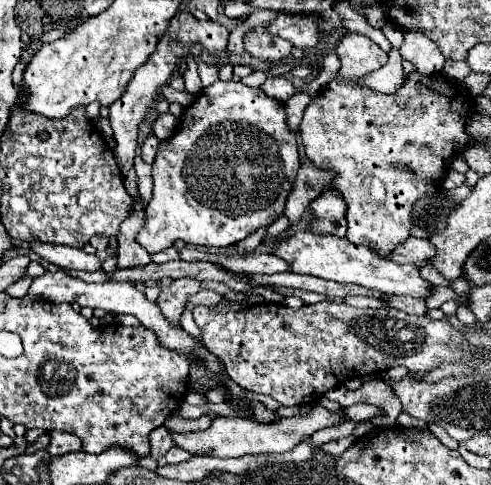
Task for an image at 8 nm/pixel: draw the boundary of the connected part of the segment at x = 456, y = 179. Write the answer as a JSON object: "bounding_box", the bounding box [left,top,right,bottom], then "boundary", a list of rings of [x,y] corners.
{"bounding_box":[442,169,466,189],"boundary":[[[450,169],[450,171],[446,173],[446,177],[444,177],[444,183],[442,183],[442,187],[444,187],[444,189],[460,187],[460,185],[464,183],[464,179],[466,179],[466,177],[464,177],[462,173],[456,173],[456,171],[452,171],[452,169]]]}

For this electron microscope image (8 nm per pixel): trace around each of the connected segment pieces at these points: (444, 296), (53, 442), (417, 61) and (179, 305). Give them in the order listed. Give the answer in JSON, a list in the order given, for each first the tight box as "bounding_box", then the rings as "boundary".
[{"bounding_box":[424,287,458,309],"boundary":[[[430,287],[430,295],[424,297],[426,307],[430,307],[430,309],[434,309],[434,307],[438,309],[444,301],[452,301],[452,299],[458,299],[458,297],[450,287]]]},{"bounding_box":[48,431,82,457],"boundary":[[[52,431],[50,433],[48,453],[52,457],[60,457],[60,455],[74,453],[80,449],[82,449],[82,441],[78,441],[78,437],[74,437],[72,433],[66,433],[66,431]]]},{"bounding_box":[400,31,446,75],"boundary":[[[418,31],[404,33],[404,43],[400,47],[400,55],[404,59],[408,59],[410,63],[414,63],[414,67],[424,75],[442,71],[444,61],[446,61],[442,57],[442,51],[438,49],[438,45],[434,45],[430,41],[430,37],[424,37]]]},{"bounding_box":[156,277,200,327],"boundary":[[[188,277],[172,281],[168,287],[162,289],[156,303],[160,305],[162,314],[168,323],[180,327],[180,317],[184,311],[184,305],[186,305],[186,297],[190,293],[198,293],[198,291],[200,291],[200,281],[188,279]]]}]

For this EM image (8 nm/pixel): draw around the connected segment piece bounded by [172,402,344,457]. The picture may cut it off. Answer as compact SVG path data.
M320 403L312 405L312 413L308 417L292 417L292 419L280 419L270 425L260 425L250 419L242 417L216 417L206 431L196 431L188 435L174 433L174 441L178 447L190 451L192 455L198 453L212 453L214 457L244 457L244 455L254 455L254 453L286 453L292 447L296 447L302 439L310 437L314 431L332 427L342 421L342 415L332 415L328 413Z

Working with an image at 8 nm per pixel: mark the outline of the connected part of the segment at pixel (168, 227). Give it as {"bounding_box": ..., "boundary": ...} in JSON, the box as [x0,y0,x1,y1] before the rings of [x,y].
{"bounding_box":[136,81,298,255],"boundary":[[[216,81],[202,89],[200,97],[186,107],[176,133],[164,143],[164,149],[158,149],[152,169],[154,191],[146,209],[148,217],[136,241],[150,255],[168,249],[178,239],[208,247],[234,245],[284,213],[286,197],[294,189],[298,165],[298,143],[286,127],[284,105],[266,97],[262,89],[246,87],[240,81]]]}

